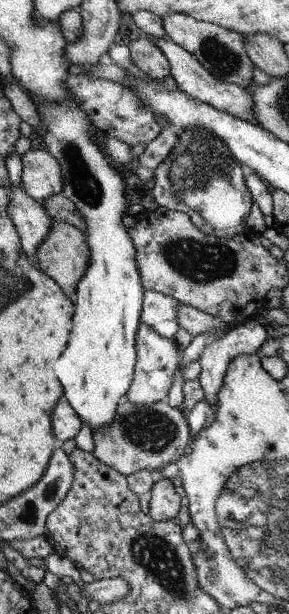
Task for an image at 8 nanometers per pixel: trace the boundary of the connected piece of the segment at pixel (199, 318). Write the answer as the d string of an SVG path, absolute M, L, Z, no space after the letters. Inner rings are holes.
M180 303L177 311L180 327L191 333L193 337L210 333L211 340L218 340L232 328L229 323L225 323L221 318L203 313L197 308L185 304Z

